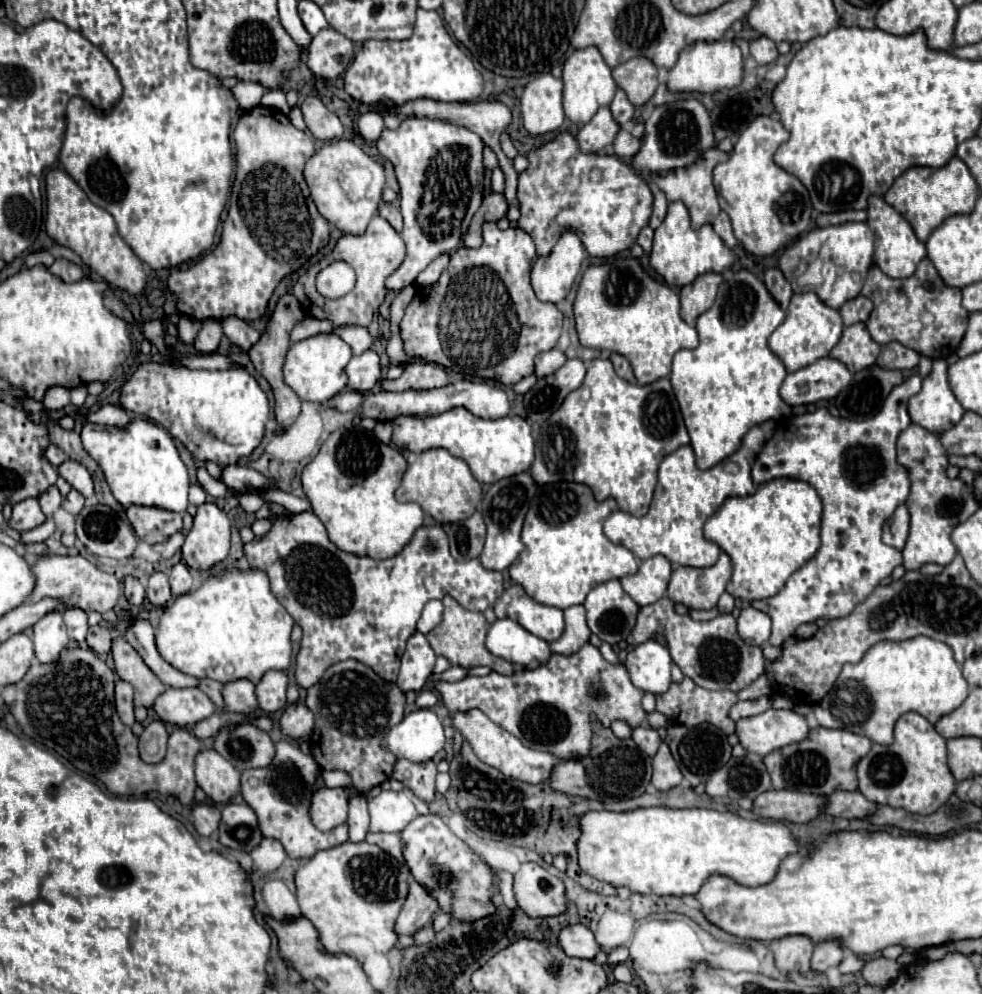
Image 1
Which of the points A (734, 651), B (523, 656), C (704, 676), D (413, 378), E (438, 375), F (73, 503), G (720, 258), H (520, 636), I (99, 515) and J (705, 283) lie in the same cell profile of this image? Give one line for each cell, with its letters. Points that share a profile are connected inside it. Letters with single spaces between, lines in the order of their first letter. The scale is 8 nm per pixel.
A C
B H
D E
F
G
I
J

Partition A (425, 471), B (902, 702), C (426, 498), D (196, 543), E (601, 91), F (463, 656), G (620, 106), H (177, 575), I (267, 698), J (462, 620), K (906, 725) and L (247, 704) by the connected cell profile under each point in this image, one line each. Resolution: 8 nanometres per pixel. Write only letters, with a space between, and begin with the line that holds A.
A C
B
D
E
F J
G
H
I
K
L

